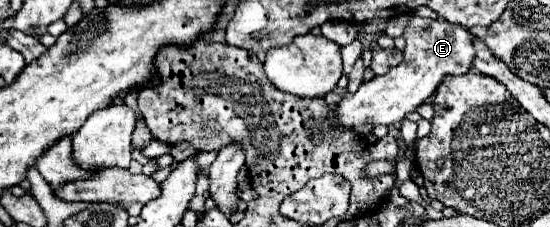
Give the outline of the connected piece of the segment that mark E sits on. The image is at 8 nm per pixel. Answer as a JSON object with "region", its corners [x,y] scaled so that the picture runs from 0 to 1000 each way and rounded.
{"region":[[[747,70],[733,167],[740,176],[733,273],[707,308],[707,326],[682,335],[671,361],[660,361],[645,414],[631,414],[620,458],[609,476],[609,537],[642,564],[656,537],[675,537],[675,555],[715,546],[736,520],[740,493],[758,485],[780,423],[791,414],[809,335],[845,326],[864,256],[860,150],[853,123],[820,106],[813,88],[780,88],[765,70]]]}

